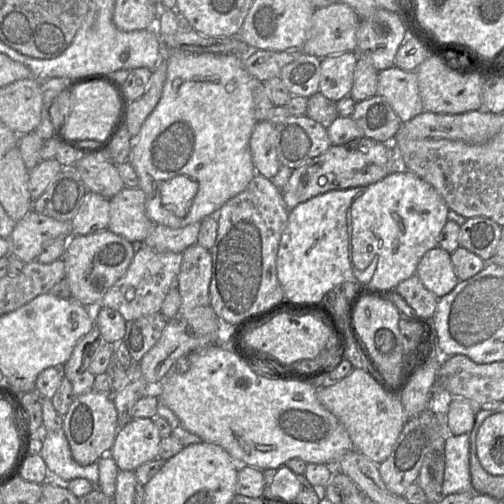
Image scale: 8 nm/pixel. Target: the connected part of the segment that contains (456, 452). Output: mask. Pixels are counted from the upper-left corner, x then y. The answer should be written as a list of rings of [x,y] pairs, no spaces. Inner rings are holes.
[[[470,432],[450,435],[445,442],[442,495],[472,492],[470,477]]]

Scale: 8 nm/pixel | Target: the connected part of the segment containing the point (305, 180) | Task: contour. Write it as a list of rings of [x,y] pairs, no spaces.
[[[362,137],[348,141],[344,145],[331,146],[321,155],[293,169],[281,194],[288,210],[295,208],[315,196],[331,190],[350,189],[367,186],[385,178],[399,168],[399,159],[388,143],[377,142]]]

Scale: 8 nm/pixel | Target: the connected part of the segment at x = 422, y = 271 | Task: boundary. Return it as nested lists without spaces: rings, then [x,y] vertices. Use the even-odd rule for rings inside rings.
[[[439,246],[423,255],[418,263],[416,275],[438,298],[450,293],[459,282],[451,261],[451,254]]]

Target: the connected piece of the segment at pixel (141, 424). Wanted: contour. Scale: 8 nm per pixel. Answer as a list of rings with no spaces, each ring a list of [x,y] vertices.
[[[132,418],[116,434],[109,455],[116,462],[120,471],[135,471],[140,465],[158,458],[161,435],[151,418]]]

